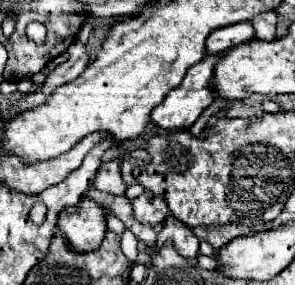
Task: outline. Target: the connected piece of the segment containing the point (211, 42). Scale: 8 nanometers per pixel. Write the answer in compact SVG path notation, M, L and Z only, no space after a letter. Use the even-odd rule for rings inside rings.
M238 22L232 26L218 28L206 38L206 54L226 52L228 48L234 48L250 38L254 38L254 28L250 22Z

